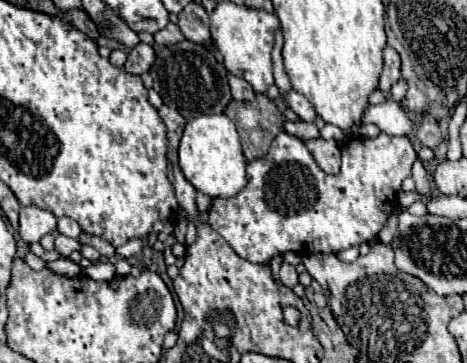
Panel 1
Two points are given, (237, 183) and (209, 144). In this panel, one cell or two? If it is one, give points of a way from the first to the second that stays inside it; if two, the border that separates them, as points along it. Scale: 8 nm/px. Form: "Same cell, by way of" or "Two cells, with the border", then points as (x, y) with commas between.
Same cell, by way of (217, 166)

